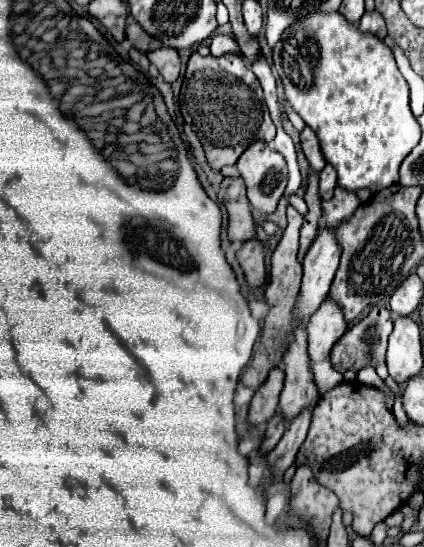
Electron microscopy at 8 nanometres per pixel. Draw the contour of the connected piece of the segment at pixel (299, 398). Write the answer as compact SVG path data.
M294 326L294 342L288 346L284 354L284 390L280 394L278 408L292 422L304 408L316 406L320 394L312 382L310 362L308 362L308 342L306 342L306 326Z

